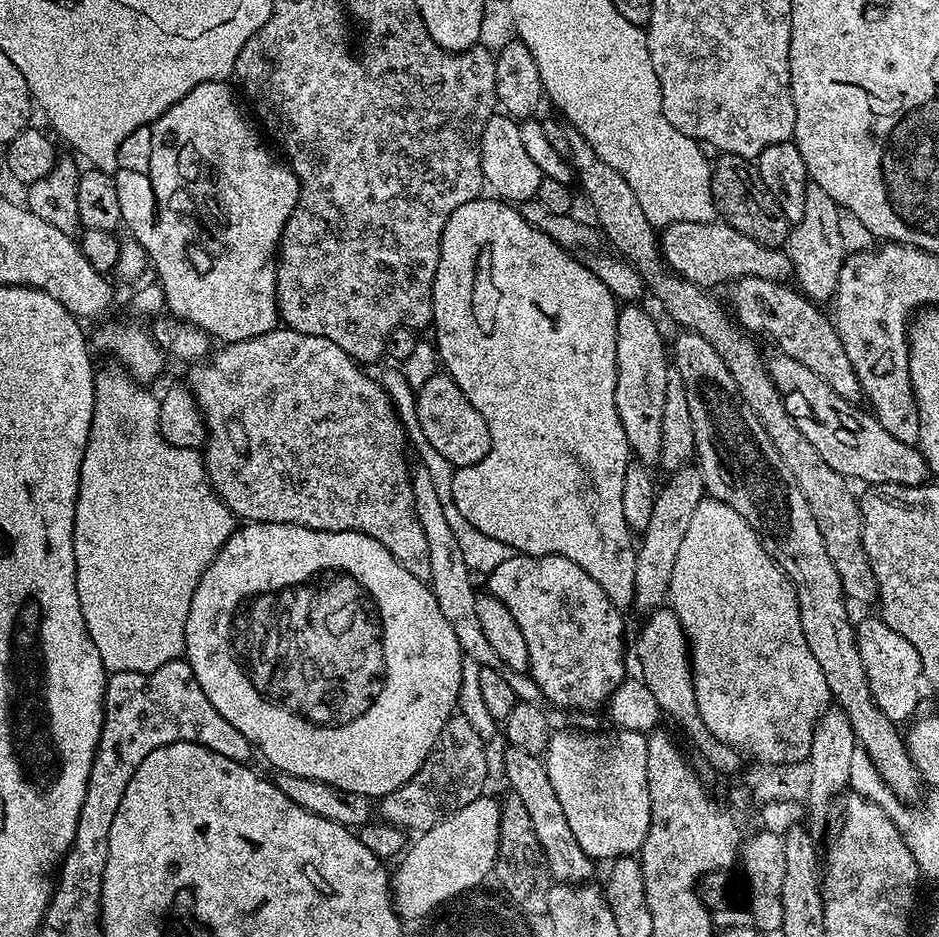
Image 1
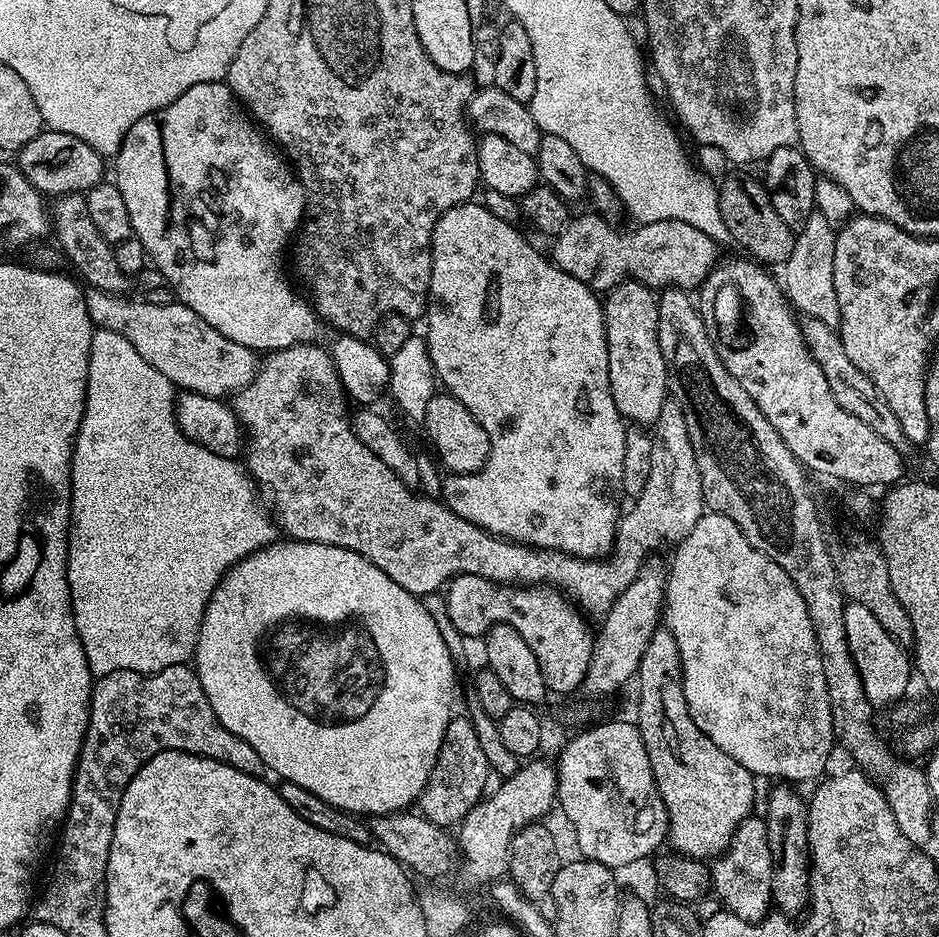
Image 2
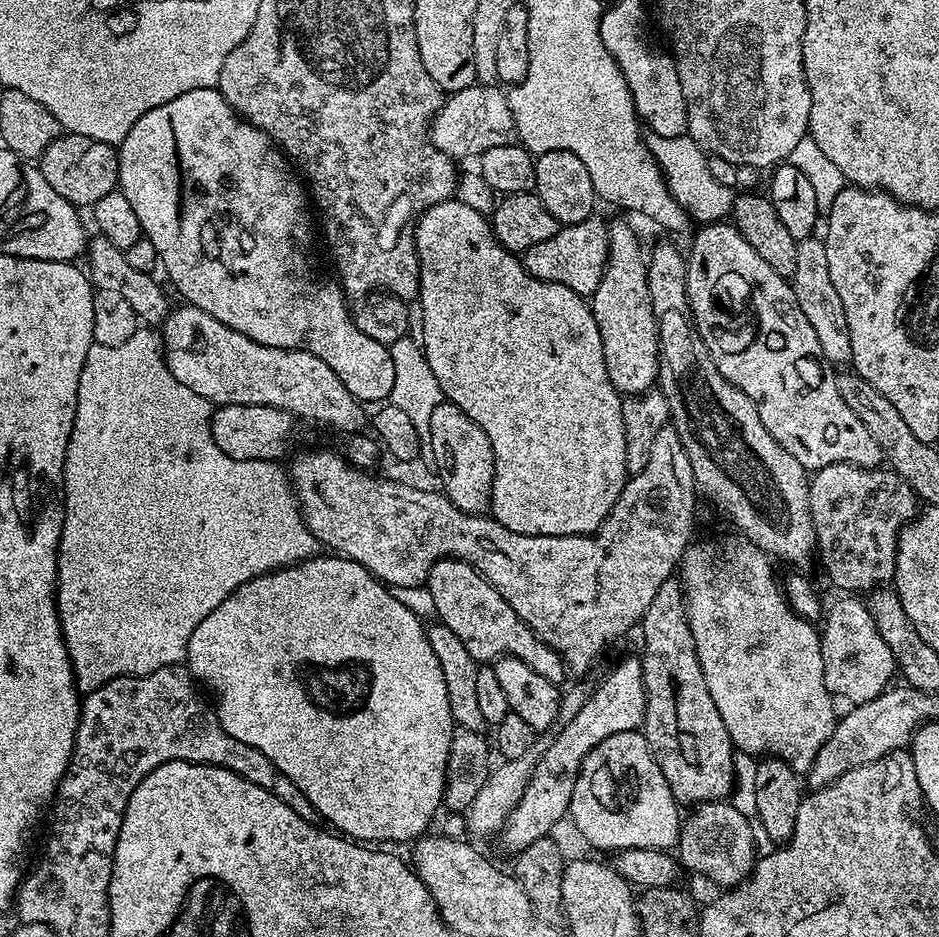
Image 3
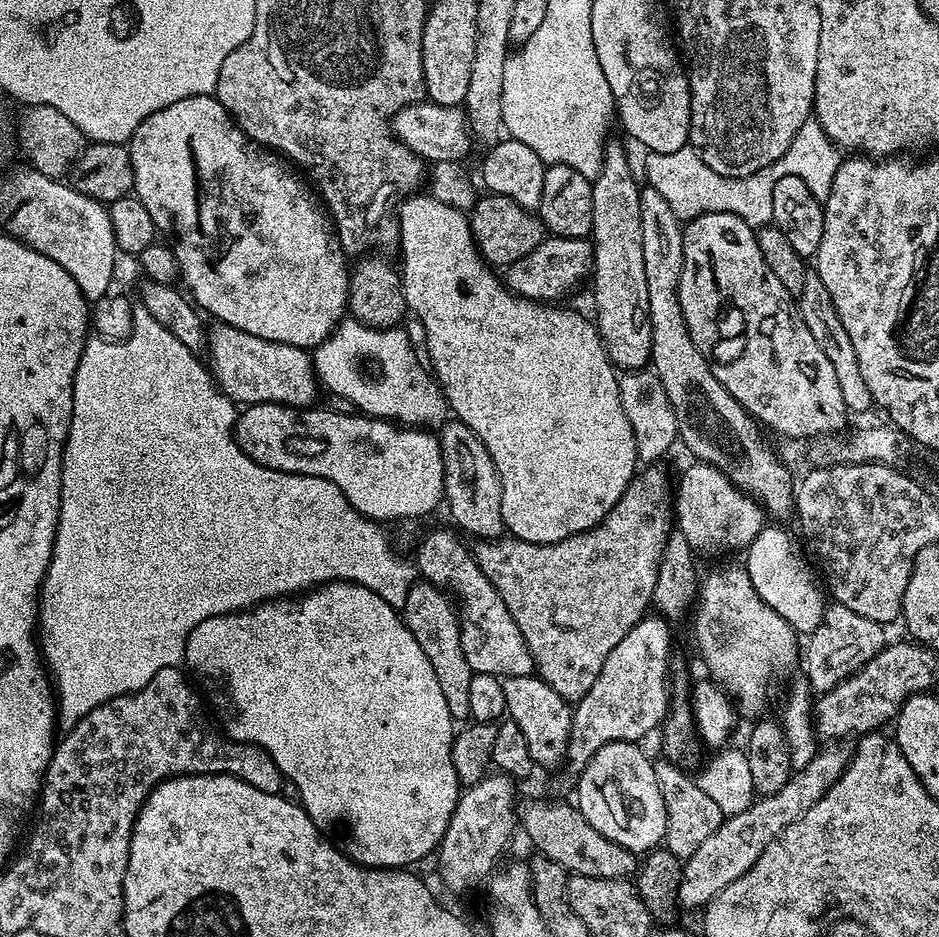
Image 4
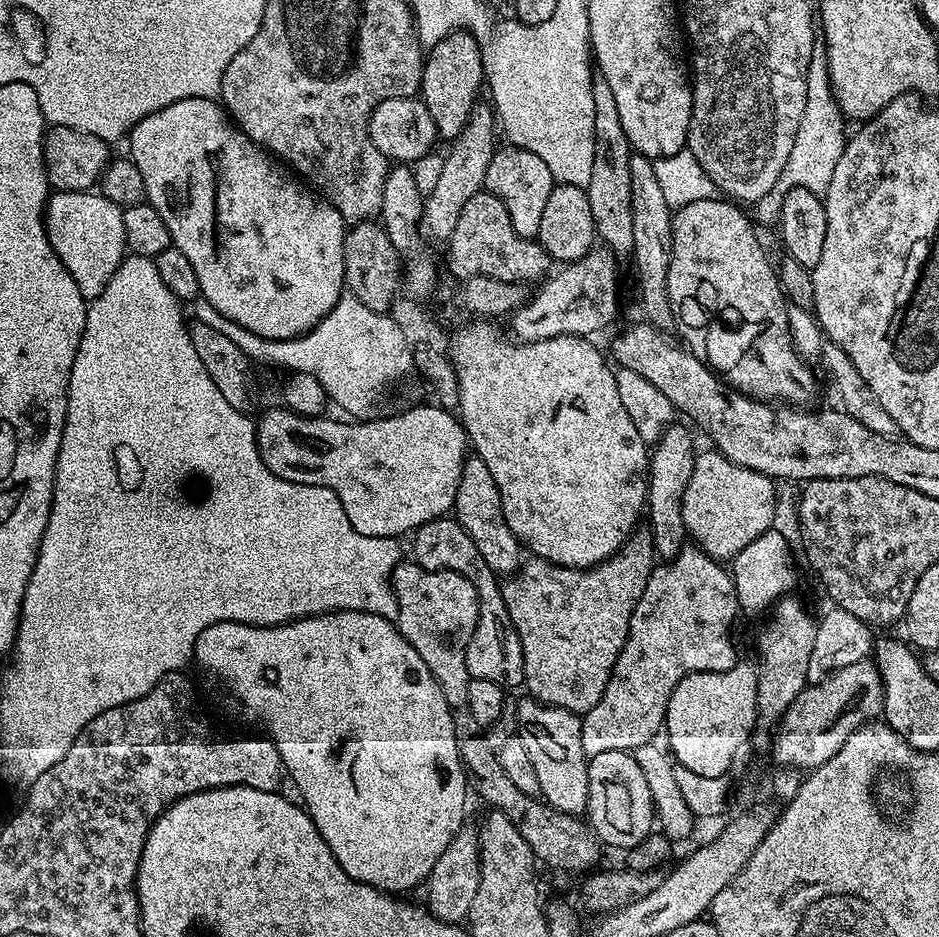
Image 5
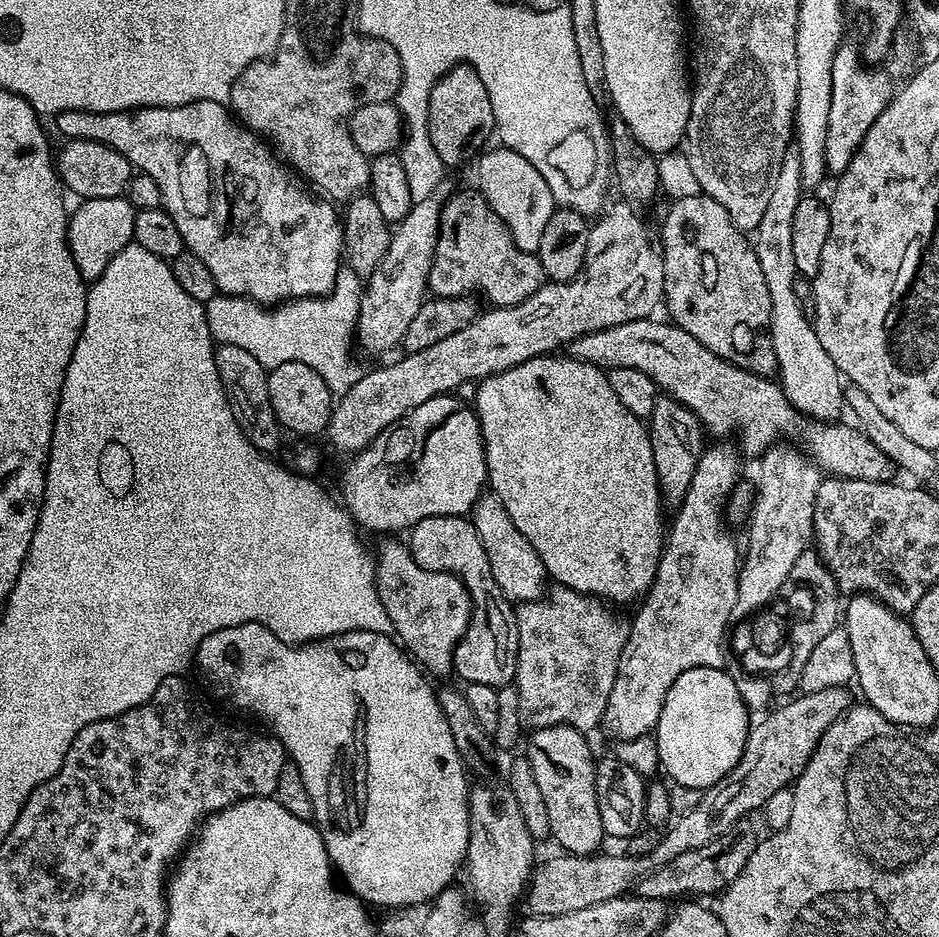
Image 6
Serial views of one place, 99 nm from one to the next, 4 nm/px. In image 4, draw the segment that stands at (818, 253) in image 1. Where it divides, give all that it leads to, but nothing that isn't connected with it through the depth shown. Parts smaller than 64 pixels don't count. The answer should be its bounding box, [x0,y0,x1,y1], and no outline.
[798,270,873,413]

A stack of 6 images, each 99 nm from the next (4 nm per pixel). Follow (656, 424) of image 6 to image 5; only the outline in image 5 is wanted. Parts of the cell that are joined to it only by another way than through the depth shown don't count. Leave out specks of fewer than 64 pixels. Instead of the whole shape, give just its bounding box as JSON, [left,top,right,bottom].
[646,424,698,562]

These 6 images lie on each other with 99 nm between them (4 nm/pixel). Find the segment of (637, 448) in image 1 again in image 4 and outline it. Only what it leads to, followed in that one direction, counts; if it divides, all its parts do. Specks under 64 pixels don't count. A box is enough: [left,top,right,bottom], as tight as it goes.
[591,143,652,370]

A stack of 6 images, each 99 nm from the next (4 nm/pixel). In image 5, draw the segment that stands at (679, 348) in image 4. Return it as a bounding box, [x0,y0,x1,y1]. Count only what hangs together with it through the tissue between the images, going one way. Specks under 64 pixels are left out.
[630,154,674,330]

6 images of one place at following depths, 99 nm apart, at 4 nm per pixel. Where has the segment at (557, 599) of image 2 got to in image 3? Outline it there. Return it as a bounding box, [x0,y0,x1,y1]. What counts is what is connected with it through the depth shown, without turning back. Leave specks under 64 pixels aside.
[426,559,566,684]

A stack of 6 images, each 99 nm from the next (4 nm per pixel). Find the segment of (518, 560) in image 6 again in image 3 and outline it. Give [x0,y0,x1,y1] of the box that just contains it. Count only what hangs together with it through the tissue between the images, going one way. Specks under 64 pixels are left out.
[426,403,494,516]

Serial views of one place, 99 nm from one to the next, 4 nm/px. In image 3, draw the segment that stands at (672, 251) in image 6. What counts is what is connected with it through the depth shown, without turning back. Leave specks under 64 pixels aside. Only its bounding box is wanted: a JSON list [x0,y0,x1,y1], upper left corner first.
[687,222,884,470]

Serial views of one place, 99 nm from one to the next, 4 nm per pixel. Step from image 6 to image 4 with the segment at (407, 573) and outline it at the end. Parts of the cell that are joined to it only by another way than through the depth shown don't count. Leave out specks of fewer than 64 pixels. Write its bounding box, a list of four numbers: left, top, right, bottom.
[402,582,473,721]

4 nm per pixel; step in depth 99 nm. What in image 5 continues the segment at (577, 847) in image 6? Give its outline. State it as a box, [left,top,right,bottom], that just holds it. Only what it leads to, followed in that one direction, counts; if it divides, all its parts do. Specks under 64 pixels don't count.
[516,698,588,816]

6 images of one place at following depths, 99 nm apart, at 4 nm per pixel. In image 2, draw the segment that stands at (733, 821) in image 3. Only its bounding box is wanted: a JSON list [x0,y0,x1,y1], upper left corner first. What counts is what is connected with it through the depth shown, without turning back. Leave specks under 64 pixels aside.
[710,815,773,921]

